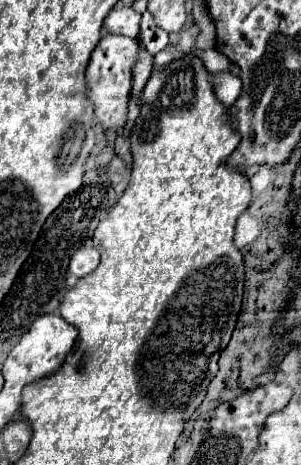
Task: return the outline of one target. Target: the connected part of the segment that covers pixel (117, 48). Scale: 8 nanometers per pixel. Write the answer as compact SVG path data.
M103 35L99 45L95 47L91 61L87 65L87 97L91 97L95 109L95 123L99 123L105 131L123 127L127 119L127 103L131 91L131 67L137 61L137 39L119 37L119 35Z

